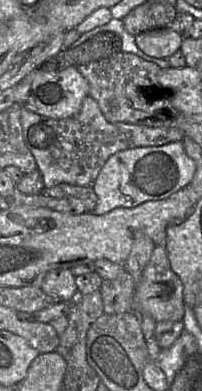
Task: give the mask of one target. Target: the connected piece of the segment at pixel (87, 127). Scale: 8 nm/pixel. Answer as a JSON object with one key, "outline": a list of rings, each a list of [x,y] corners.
{"outline":[[[90,95],[84,98],[80,111],[66,119],[51,119],[22,107],[21,125],[24,142],[36,160],[45,189],[62,183],[93,187],[93,183],[107,159],[118,151],[137,147],[162,146],[183,141],[185,138],[184,133],[178,128],[156,128],[124,122],[110,123],[105,119],[96,100]]]}

